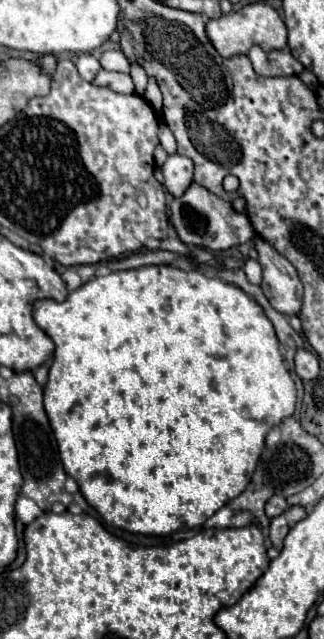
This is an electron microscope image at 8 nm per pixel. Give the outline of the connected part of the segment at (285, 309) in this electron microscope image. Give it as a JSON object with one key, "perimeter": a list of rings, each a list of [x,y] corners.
{"perimeter":[[[254,238],[254,246],[258,250],[258,262],[262,264],[262,292],[278,312],[290,316],[300,312],[302,304],[302,282],[298,278],[296,268],[278,254],[268,242],[262,238]]]}

